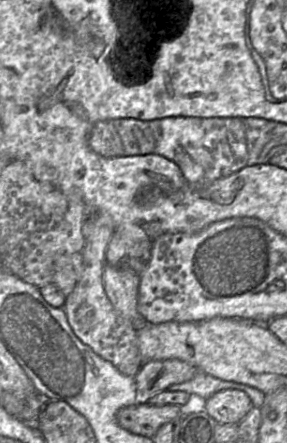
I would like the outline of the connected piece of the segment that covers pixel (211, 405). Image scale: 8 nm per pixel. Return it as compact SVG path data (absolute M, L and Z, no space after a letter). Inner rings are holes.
M237 389L221 390L205 400L205 409L218 424L239 424L253 407L246 393Z

